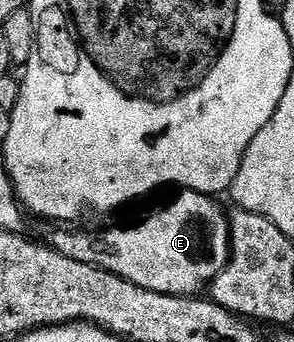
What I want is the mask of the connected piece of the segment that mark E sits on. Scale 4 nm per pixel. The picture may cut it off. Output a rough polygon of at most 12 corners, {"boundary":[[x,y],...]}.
{"boundary":[[214,196],[46,244],[137,287],[202,294],[231,258]]}

